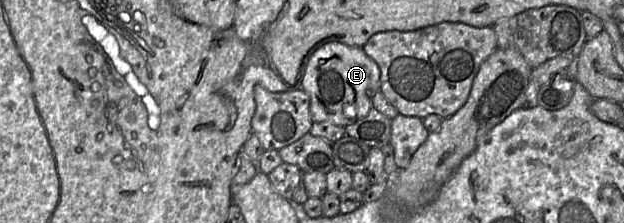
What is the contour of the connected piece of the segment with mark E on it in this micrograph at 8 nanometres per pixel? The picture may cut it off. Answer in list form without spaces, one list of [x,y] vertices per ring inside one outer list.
[[[327,42],[315,49],[306,61],[301,89],[310,97],[313,122],[328,122],[344,128],[363,119],[372,109],[371,97],[380,89],[380,69],[362,47]]]

